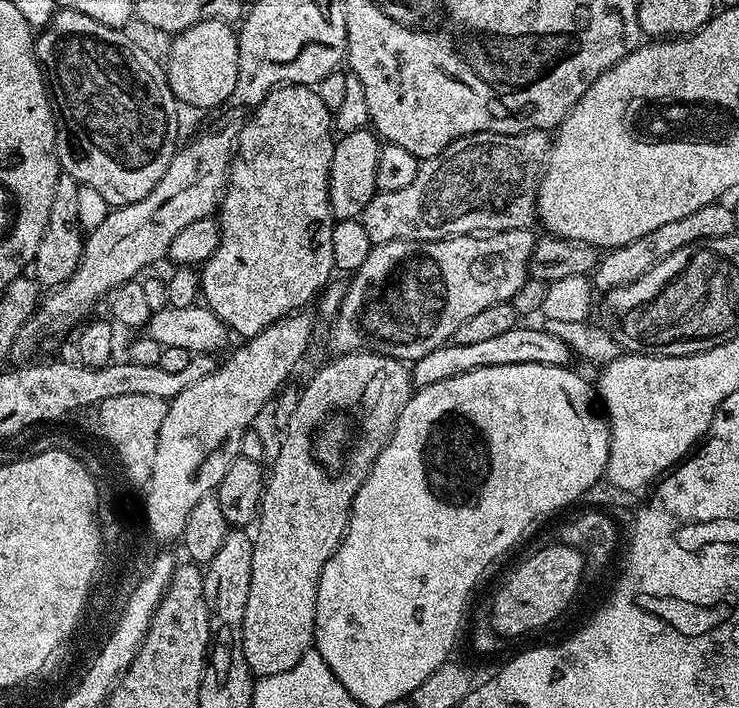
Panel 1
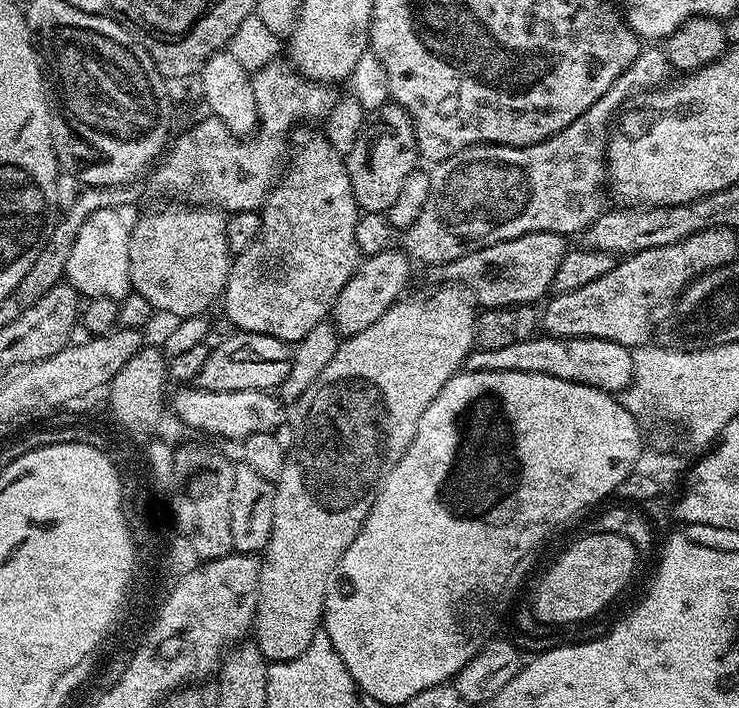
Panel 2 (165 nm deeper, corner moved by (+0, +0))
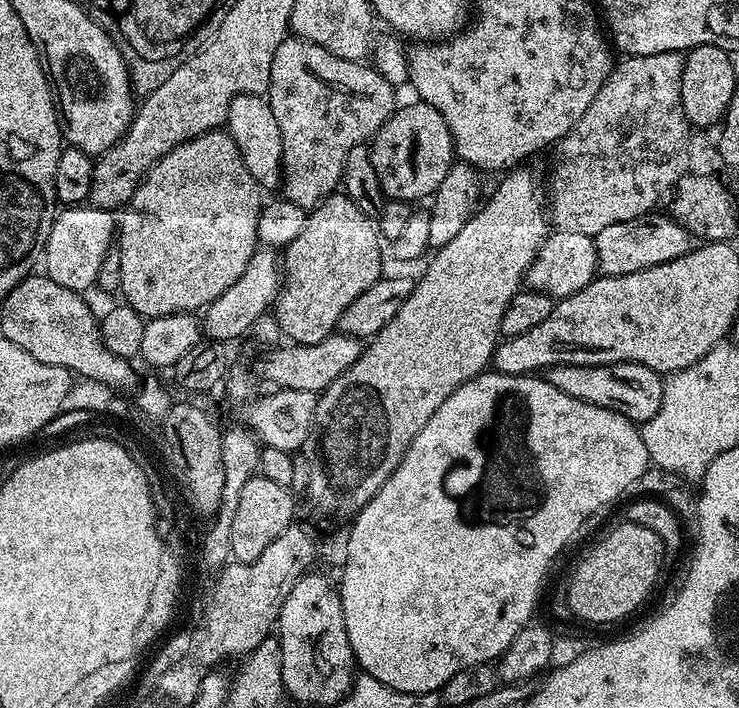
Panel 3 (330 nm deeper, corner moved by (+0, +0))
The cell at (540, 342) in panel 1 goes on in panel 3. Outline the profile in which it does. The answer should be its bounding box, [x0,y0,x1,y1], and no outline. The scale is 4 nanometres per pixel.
[546,362,665,426]

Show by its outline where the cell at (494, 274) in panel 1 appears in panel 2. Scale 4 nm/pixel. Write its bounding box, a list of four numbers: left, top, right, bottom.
[443,232,566,308]

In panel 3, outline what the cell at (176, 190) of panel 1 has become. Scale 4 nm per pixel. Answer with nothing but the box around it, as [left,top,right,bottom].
[266,38,398,210]

